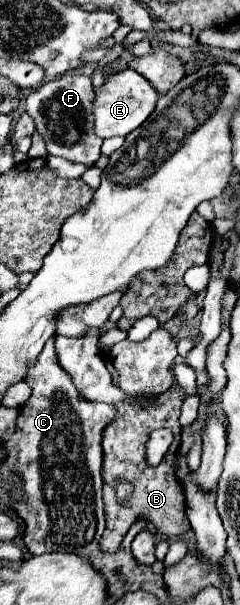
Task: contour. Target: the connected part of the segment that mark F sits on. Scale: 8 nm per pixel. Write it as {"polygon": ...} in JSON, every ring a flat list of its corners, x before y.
{"polygon":[[73,74,47,82,27,96,27,114,35,120,37,132,45,138,49,154,85,166,93,166,99,160,103,140,93,132,93,94,91,78,85,74]]}

